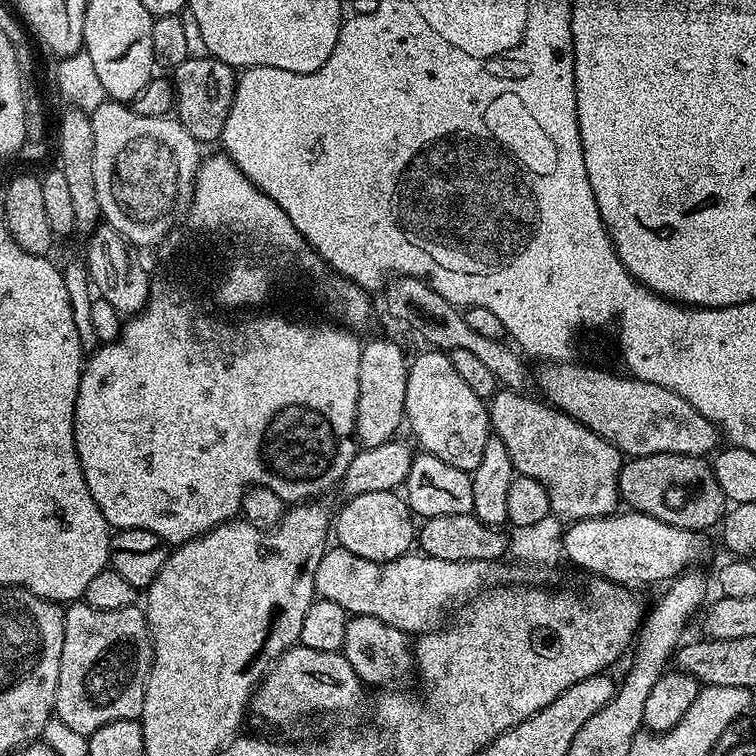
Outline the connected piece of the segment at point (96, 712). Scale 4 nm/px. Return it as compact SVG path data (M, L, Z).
M73 602L64 608L62 662L58 670L54 716L79 736L91 736L94 730L106 726L106 722L140 719L148 672L152 669L152 638L145 613L138 609L133 606L122 610L98 610L83 602Z

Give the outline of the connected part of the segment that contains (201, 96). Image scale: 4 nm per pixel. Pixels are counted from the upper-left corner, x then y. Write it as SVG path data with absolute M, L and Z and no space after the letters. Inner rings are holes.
M207 54L189 56L186 62L171 69L170 79L176 95L174 116L186 130L186 134L190 134L190 138L204 146L211 140L219 141L236 93L237 69Z

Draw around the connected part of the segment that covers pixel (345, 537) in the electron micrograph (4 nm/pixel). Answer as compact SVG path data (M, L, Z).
M395 491L375 492L374 494L358 494L345 499L340 513L334 516L334 540L341 548L350 550L350 554L358 554L358 558L366 558L374 562L396 560L399 556L409 555L413 547L417 525L412 525L414 513L403 495Z

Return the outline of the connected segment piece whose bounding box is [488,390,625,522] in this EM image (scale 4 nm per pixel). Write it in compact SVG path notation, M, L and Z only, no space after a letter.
M511 390L497 391L491 397L490 428L510 452L513 469L521 476L542 482L550 498L551 515L563 522L613 515L622 504L618 478L625 457L594 430L538 400Z

